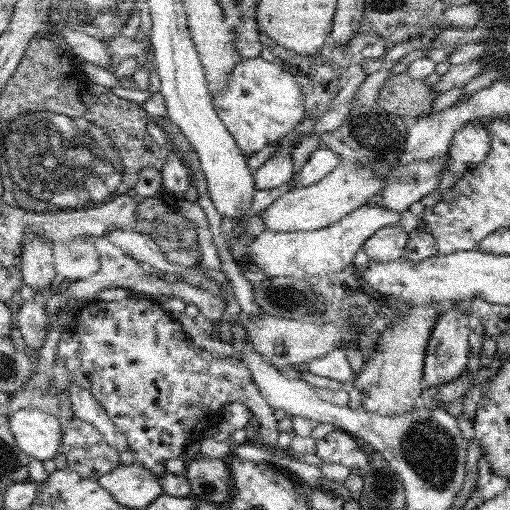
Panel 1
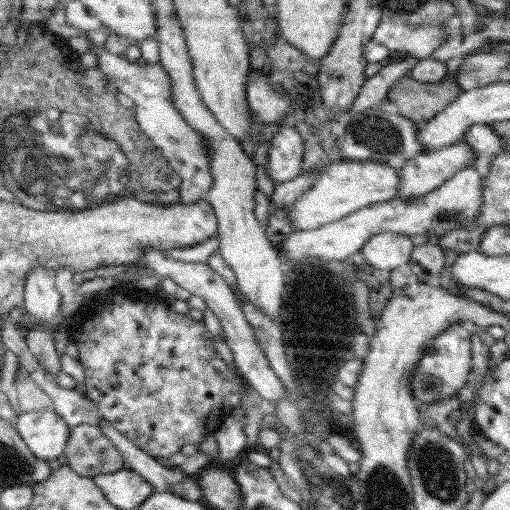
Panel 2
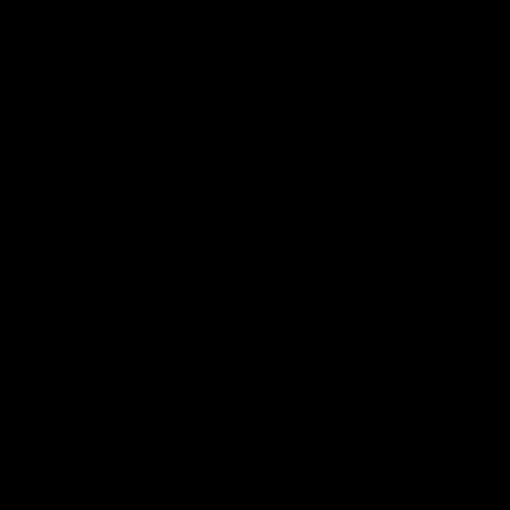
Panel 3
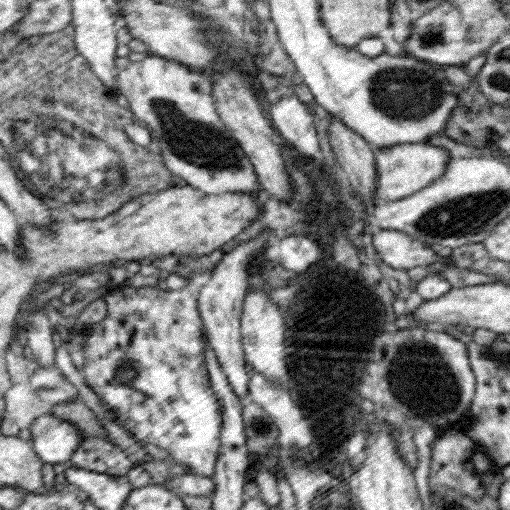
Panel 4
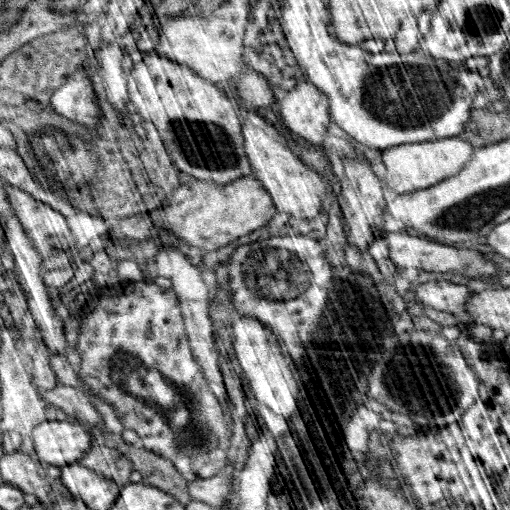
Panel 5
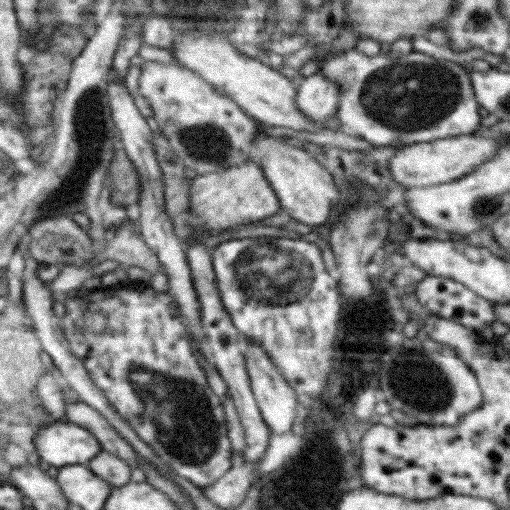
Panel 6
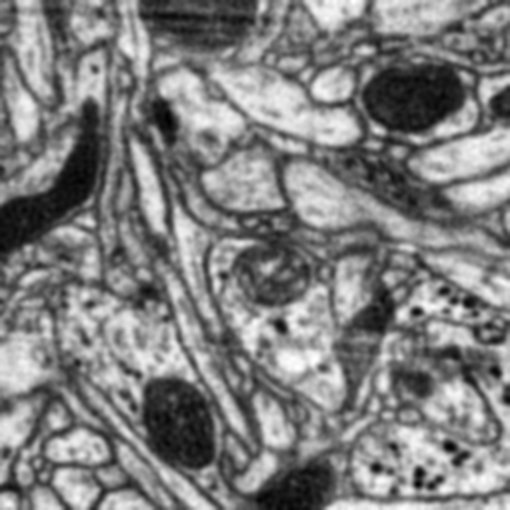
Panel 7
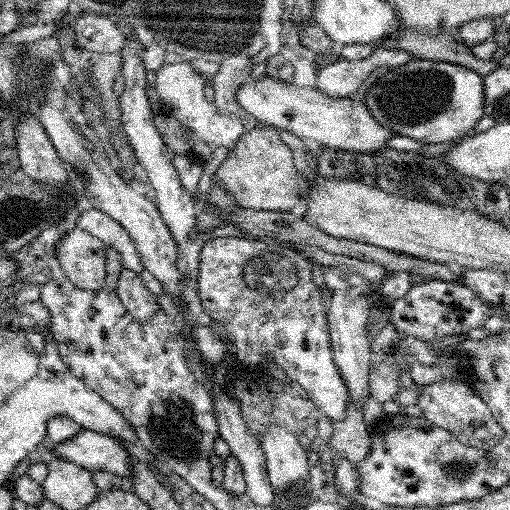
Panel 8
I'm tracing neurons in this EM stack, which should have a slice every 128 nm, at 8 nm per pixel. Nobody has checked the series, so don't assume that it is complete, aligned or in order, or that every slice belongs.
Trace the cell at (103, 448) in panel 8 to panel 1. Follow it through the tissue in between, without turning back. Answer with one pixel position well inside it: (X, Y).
(37, 433)

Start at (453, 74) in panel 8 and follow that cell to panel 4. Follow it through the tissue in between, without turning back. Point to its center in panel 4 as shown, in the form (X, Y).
(401, 100)

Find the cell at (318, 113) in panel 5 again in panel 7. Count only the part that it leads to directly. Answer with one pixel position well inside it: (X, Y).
(337, 85)

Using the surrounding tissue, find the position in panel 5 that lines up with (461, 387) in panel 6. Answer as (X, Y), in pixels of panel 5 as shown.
(461, 387)

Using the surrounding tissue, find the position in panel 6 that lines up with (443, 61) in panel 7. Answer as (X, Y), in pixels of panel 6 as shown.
(443, 61)

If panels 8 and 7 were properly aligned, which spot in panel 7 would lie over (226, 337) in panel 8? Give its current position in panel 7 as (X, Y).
(226, 337)

